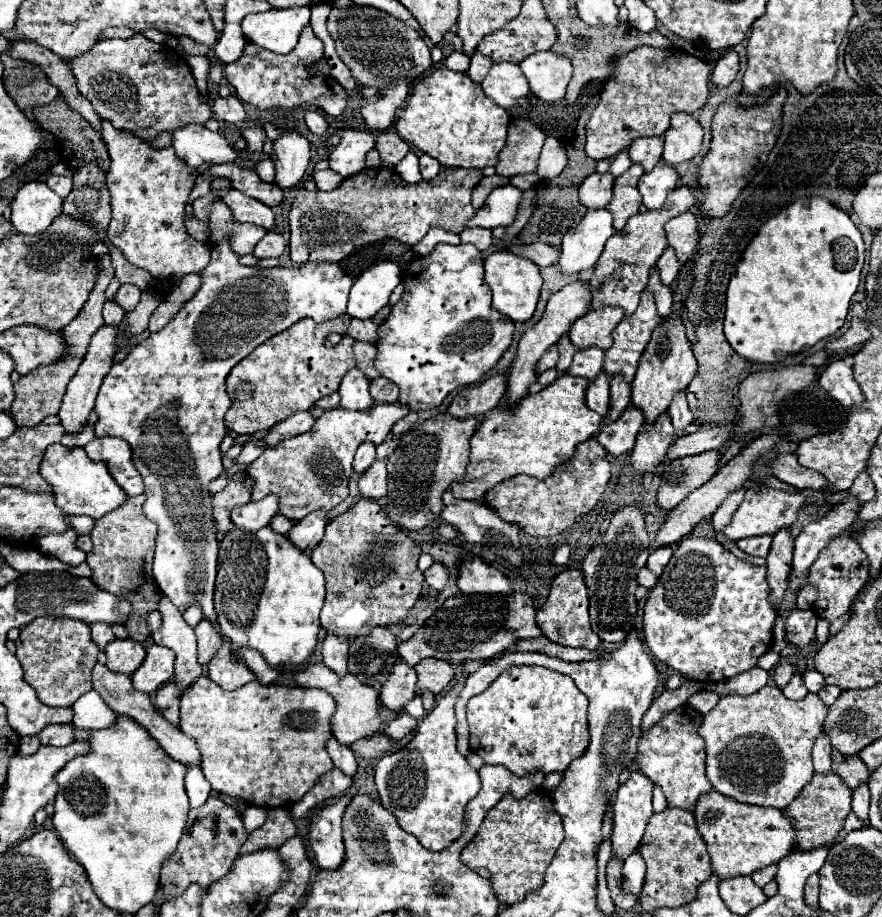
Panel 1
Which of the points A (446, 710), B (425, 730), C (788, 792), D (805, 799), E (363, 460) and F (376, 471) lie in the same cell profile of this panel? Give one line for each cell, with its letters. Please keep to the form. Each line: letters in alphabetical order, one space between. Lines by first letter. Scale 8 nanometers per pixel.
A B
C
D
E
F

